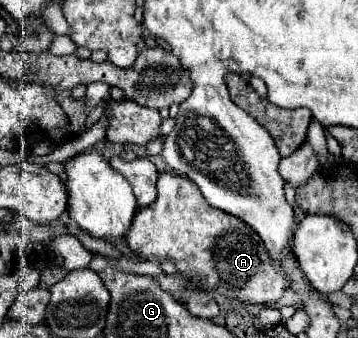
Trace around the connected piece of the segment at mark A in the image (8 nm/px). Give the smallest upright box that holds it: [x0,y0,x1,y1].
[126,172,286,304]

